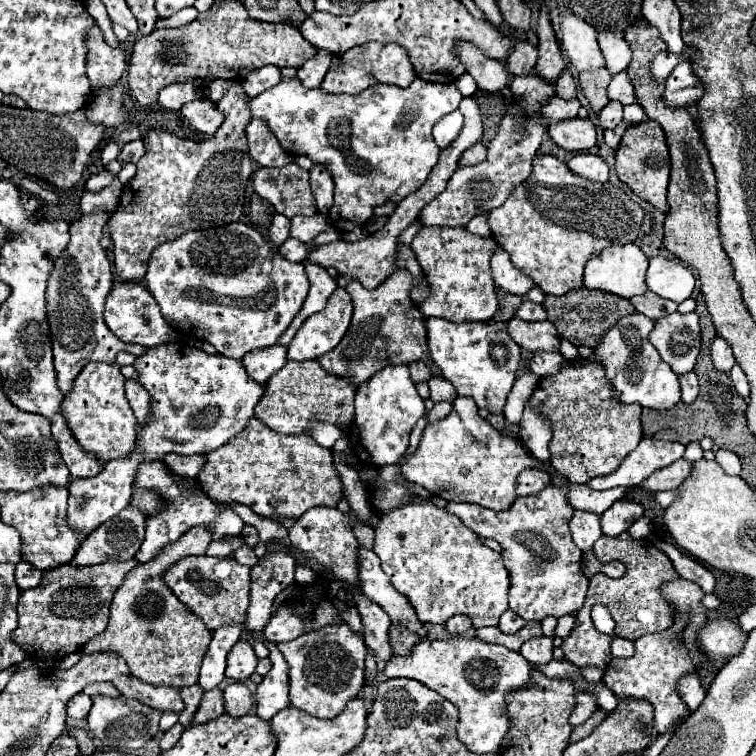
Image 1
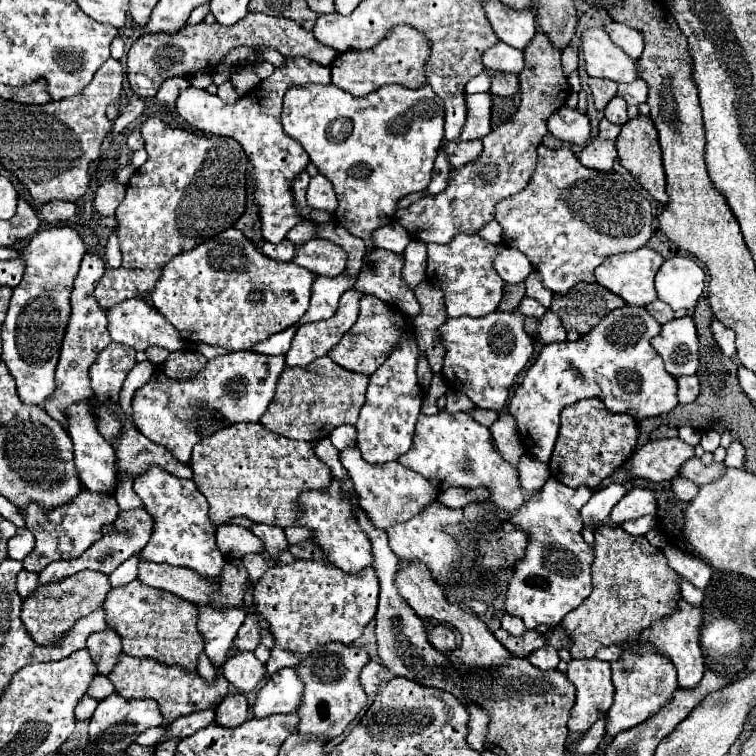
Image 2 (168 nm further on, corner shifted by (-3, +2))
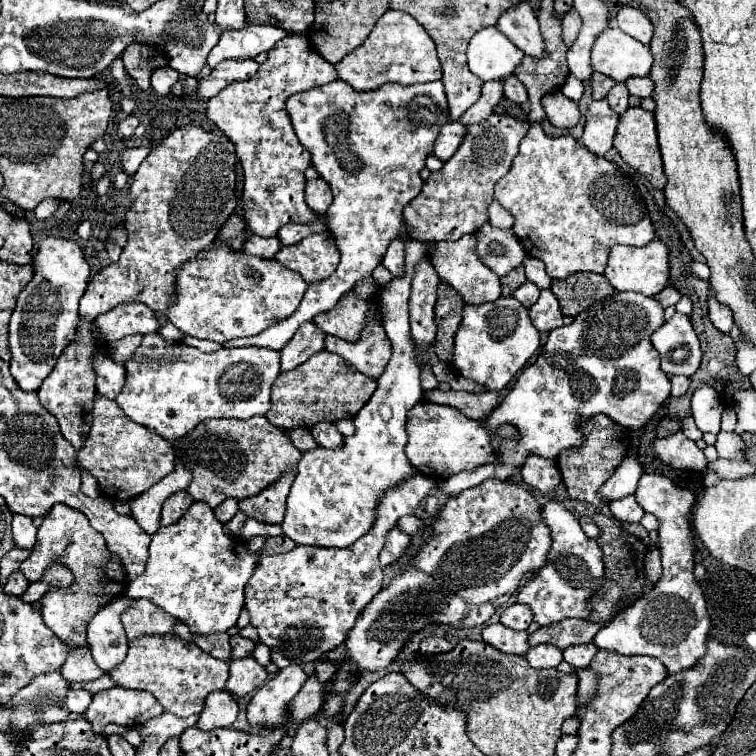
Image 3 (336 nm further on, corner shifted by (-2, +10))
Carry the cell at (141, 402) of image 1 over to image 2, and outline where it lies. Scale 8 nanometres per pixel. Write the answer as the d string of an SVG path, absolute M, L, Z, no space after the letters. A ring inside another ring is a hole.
M252 350L228 352L224 356L212 358L198 378L186 382L170 382L162 374L162 368L156 366L150 382L138 388L132 398L134 424L146 438L156 444L164 444L174 452L178 460L188 462L194 444L200 442L194 422L196 406L206 406L214 410L220 420L226 420L226 424L258 422L260 416L266 412L270 400L274 398L276 382L284 368L284 356L266 356Z

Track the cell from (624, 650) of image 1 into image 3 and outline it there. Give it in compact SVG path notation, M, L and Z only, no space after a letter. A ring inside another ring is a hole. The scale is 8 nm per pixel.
M579 644L579 646L571 646L563 650L563 660L571 664L573 668L587 668L595 654L597 654L595 644Z

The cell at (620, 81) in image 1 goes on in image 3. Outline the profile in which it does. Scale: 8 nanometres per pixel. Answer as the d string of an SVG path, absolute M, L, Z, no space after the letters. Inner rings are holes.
M649 76L633 78L633 80L627 80L625 84L627 84L629 94L639 96L639 98L649 98L649 96L653 96L653 90L655 90L655 84L653 84L653 80Z

